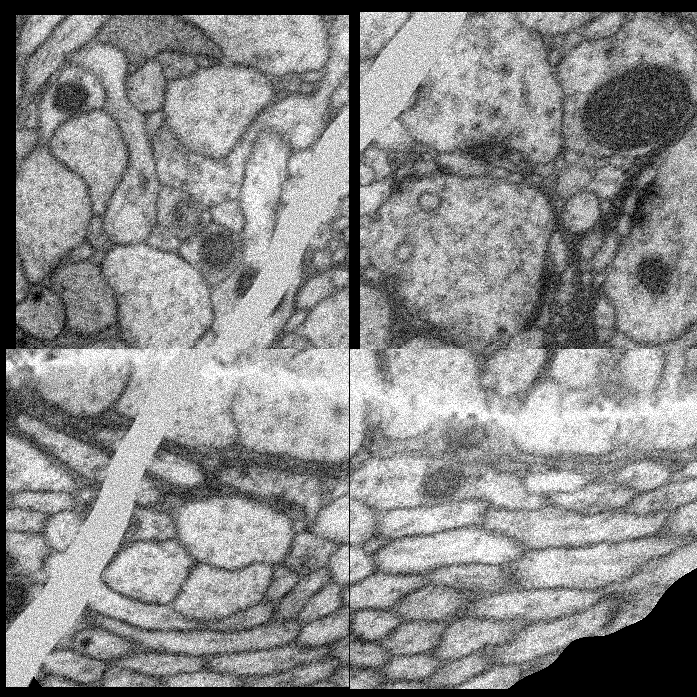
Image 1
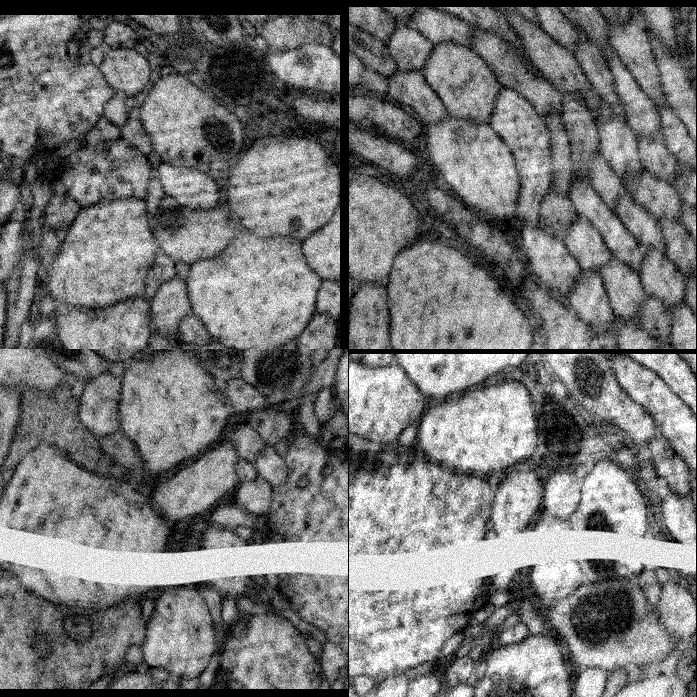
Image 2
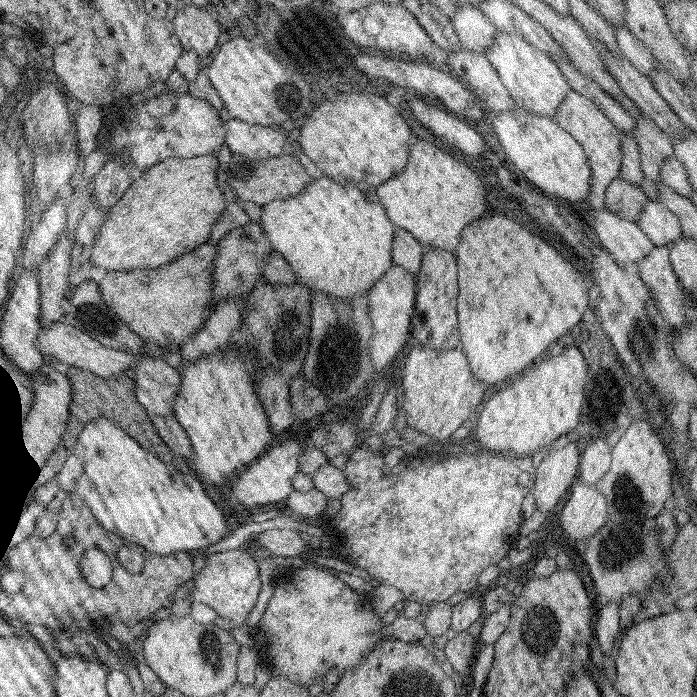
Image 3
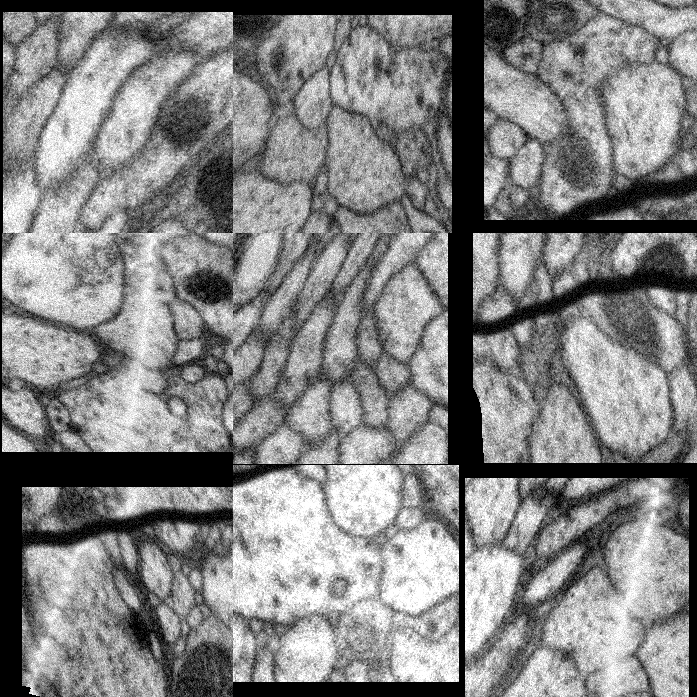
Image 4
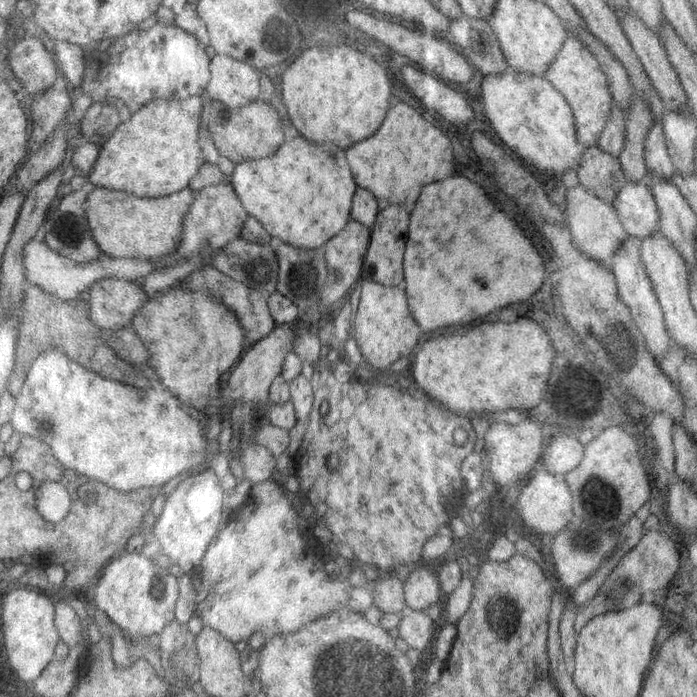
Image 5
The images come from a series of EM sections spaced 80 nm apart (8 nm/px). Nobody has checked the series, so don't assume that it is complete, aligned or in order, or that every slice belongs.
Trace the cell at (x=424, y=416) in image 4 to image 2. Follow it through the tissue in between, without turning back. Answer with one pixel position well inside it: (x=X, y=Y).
(x=555, y=214)

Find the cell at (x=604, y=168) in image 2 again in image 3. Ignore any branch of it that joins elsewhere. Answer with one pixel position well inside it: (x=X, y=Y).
(x=674, y=176)

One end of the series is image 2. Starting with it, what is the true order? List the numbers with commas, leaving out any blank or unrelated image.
2, 3, 5, 1, 4

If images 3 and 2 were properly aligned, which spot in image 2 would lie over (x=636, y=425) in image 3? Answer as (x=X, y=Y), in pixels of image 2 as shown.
(x=601, y=468)

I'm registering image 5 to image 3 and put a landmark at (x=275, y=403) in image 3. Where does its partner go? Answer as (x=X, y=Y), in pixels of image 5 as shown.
(x=256, y=311)

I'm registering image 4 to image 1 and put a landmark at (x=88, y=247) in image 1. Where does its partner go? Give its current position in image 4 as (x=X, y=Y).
(x=325, y=182)

